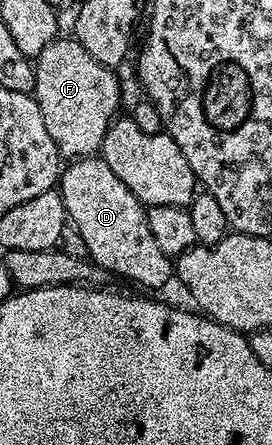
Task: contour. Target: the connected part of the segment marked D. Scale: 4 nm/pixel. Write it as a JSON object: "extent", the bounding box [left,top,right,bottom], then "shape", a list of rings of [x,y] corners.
{"extent":[60,155,175,291],"shape":[[[91,155],[89,157],[79,157],[71,160],[70,165],[61,170],[60,173],[60,192],[66,216],[71,226],[78,228],[78,237],[82,240],[84,248],[90,252],[90,257],[102,269],[107,269],[110,273],[115,273],[118,277],[127,277],[130,281],[135,281],[138,285],[143,285],[143,290],[154,291],[150,289],[162,289],[169,283],[170,277],[175,276],[175,262],[156,243],[156,238],[152,236],[152,230],[148,228],[148,219],[146,218],[147,206],[120,183],[120,179],[112,172],[112,167],[103,161],[101,156]]]}

